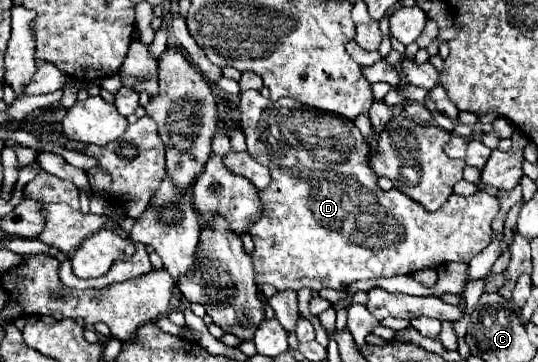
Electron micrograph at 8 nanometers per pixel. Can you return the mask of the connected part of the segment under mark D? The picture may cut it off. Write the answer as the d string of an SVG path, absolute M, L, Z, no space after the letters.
M241 92L241 102L239 102L239 126L247 138L247 150L249 154L267 166L271 170L271 184L259 192L261 196L261 218L259 222L253 224L249 230L255 242L255 252L253 252L253 268L255 268L255 280L257 284L271 284L277 290L301 290L303 286L311 290L321 290L321 288L347 288L351 282L357 280L367 280L367 278L383 278L383 276L395 276L395 274L413 274L423 268L439 268L445 262L469 262L475 254L479 254L489 242L491 242L491 222L499 212L499 202L497 198L489 196L487 192L479 190L473 196L459 196L451 194L449 200L439 208L437 212L427 212L423 210L417 202L409 200L399 192L397 188L383 192L377 186L377 174L371 170L367 156L369 156L369 146L367 140L361 136L357 126L351 120L345 120L343 116L331 114L331 112L317 112L315 108L305 108L305 104L297 104L297 100L267 100L261 96L261 92Z

